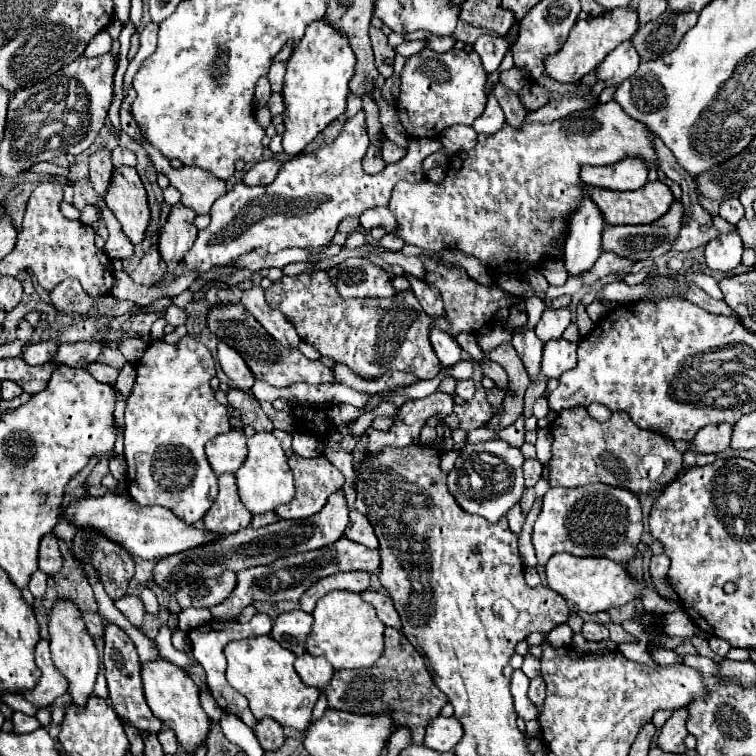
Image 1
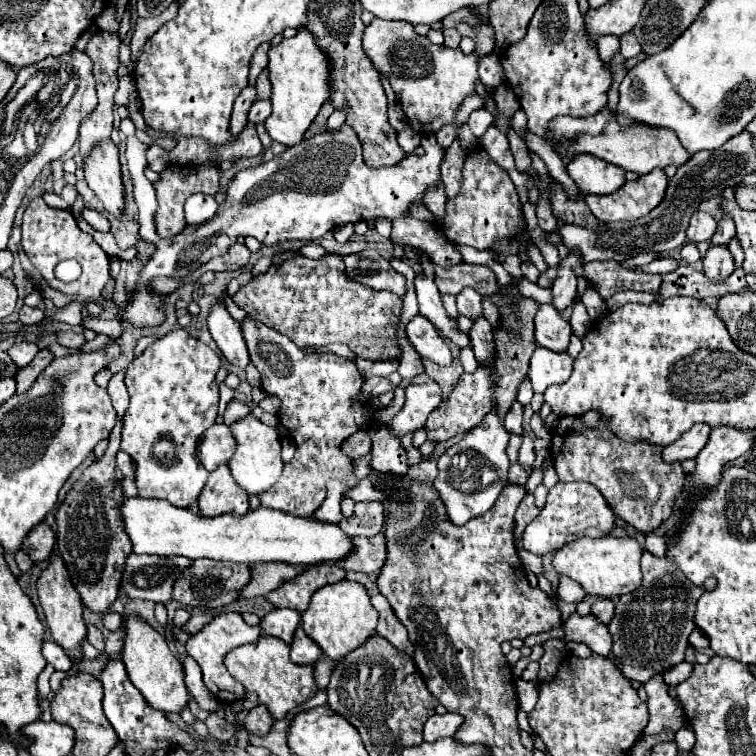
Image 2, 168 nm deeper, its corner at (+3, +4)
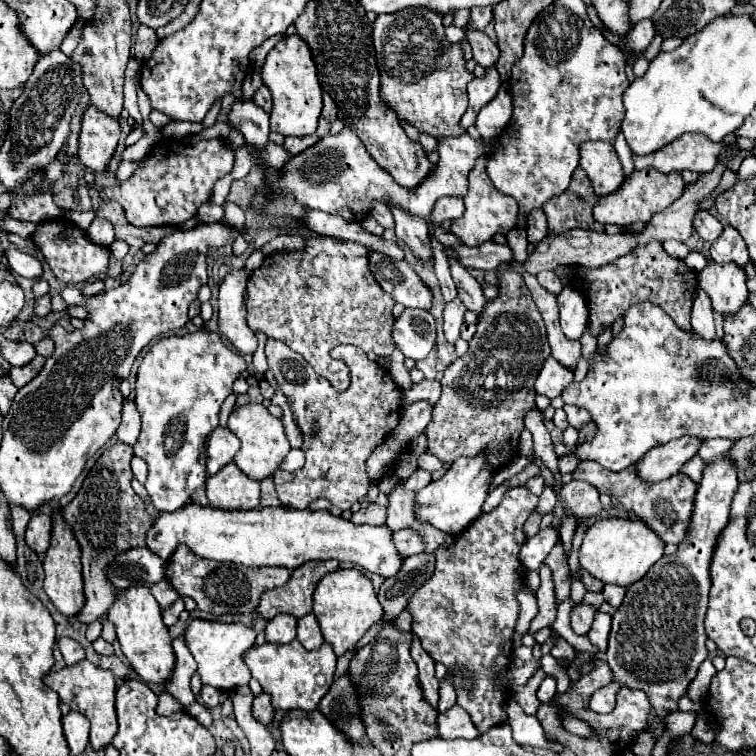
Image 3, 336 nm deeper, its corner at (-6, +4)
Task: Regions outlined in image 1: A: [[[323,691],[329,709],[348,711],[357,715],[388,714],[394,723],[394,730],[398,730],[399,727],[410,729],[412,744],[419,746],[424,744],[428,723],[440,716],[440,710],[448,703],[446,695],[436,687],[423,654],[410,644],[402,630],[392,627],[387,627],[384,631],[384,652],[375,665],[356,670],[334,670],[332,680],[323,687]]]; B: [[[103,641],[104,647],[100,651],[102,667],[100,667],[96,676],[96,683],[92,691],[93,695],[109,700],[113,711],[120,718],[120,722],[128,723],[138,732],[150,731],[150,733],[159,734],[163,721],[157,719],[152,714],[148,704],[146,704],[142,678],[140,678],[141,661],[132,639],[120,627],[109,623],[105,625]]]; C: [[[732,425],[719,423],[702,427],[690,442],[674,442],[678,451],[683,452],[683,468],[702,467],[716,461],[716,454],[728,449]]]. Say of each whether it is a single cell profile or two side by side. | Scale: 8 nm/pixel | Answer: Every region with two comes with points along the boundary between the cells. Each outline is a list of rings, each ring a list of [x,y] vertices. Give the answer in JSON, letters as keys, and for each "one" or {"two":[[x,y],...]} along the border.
{"A":"one","B":{"two":[[101,667],[107,684],[108,699]]},"C":{"two":[[683,452],[691,450],[697,453],[715,454]]}}

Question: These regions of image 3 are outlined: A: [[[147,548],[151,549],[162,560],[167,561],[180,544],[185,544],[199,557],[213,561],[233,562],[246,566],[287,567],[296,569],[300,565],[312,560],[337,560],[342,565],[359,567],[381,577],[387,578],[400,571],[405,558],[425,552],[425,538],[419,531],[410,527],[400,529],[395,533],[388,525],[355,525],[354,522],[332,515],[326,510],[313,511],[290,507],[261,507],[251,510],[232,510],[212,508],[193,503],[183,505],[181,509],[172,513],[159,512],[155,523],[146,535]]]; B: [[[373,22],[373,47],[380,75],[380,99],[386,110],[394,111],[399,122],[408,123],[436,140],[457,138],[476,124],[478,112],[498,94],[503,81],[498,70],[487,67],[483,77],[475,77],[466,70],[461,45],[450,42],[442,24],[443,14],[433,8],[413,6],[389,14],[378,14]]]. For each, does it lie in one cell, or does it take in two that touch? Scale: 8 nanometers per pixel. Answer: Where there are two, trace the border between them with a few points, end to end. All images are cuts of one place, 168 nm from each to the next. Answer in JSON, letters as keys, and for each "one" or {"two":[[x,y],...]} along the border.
{"A":{"two":[[393,533],[393,545],[405,557]]},"B":{"two":[[474,77],[467,84],[468,104],[460,120],[460,124],[465,129]]}}

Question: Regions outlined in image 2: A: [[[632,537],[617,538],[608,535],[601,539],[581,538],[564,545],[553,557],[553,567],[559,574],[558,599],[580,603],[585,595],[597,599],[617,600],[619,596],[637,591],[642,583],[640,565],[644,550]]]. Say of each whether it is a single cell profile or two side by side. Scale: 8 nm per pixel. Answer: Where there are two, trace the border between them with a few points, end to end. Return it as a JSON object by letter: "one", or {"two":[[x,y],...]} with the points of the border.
{"A":{"two":[[559,576],[568,576],[587,594]]}}

